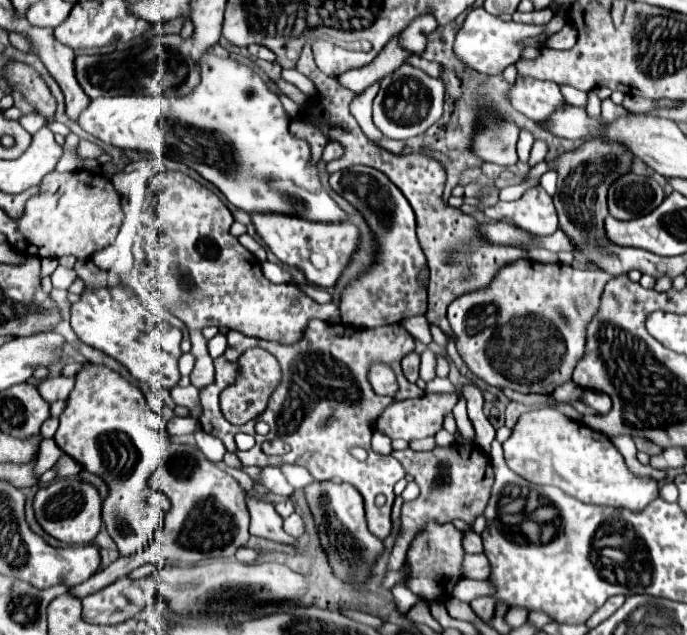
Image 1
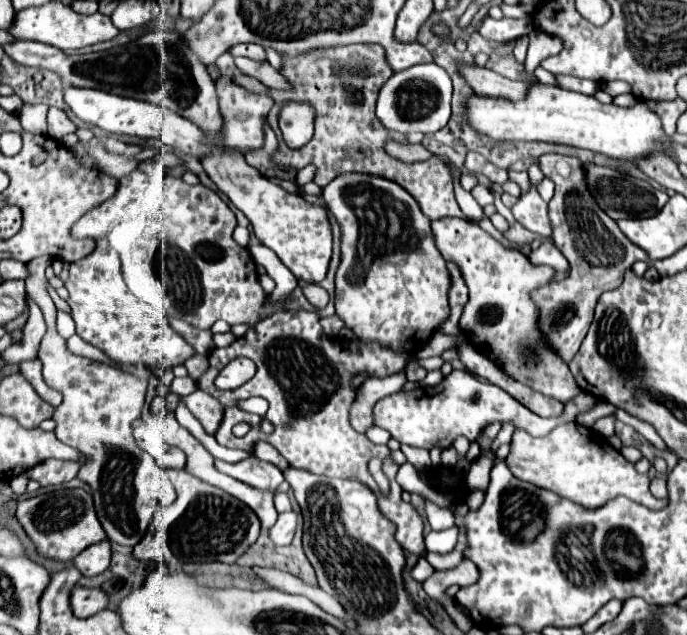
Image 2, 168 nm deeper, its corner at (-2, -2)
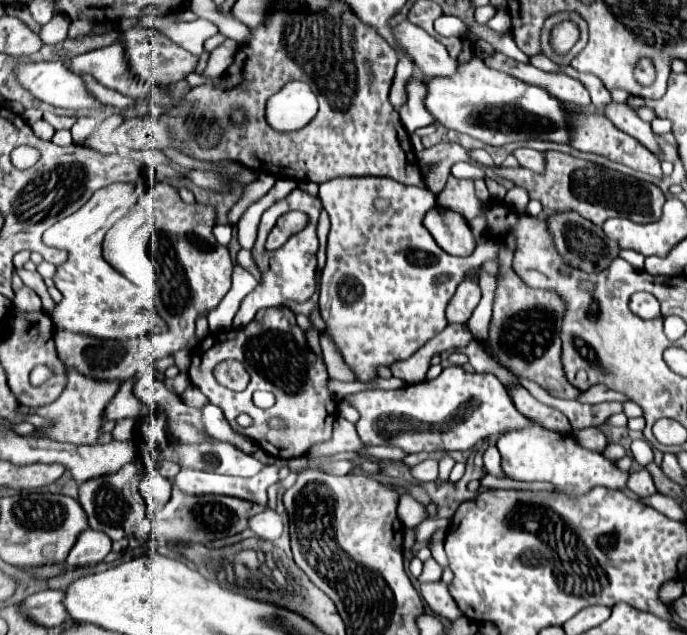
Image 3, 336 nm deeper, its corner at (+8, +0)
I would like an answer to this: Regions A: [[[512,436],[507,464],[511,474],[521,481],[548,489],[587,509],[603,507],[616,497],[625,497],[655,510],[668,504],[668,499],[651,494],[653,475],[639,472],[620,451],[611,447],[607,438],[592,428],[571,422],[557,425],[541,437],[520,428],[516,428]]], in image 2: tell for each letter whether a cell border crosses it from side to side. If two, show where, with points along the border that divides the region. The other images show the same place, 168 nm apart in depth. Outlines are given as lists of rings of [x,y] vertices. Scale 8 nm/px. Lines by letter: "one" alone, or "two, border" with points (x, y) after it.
A: one

